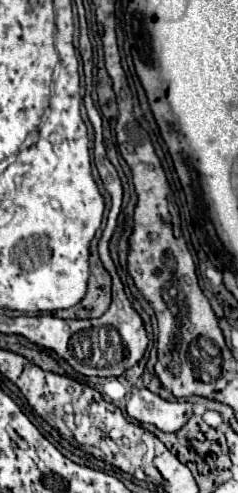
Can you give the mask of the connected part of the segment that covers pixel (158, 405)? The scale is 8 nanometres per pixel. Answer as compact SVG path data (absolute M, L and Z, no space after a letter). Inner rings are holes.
M141 388L131 394L127 414L141 424L157 426L163 432L177 432L193 416L193 404L167 402L147 388Z

